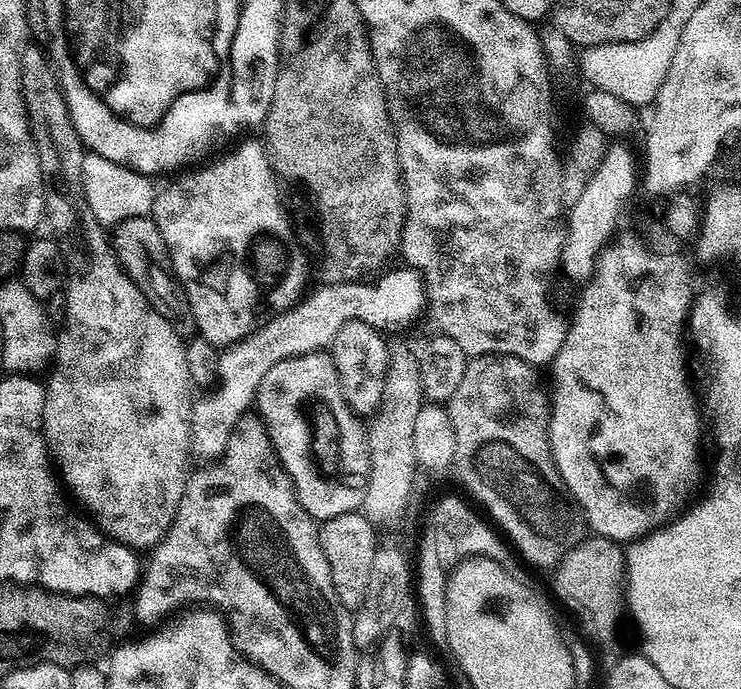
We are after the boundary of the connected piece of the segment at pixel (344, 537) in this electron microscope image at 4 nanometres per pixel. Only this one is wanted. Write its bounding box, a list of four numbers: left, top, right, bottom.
[319,510,378,610]

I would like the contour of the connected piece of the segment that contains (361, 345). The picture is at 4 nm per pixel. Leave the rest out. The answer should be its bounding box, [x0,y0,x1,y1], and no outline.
[330,320,390,417]

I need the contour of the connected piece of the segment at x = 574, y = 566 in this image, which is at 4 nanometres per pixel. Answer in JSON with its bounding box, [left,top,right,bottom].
[552,535,626,640]

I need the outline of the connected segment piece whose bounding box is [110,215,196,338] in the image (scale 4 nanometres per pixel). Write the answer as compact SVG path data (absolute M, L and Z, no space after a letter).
M151 215L126 218L111 229L110 239L116 261L124 267L124 272L138 286L138 290L142 290L150 306L154 306L154 310L158 310L158 314L162 314L162 318L170 322L170 326L181 338L191 337L196 332L196 323L188 305L188 298L180 286L180 281L176 279L166 242Z

